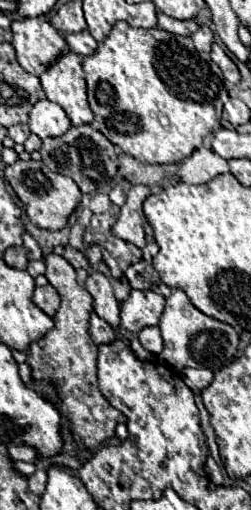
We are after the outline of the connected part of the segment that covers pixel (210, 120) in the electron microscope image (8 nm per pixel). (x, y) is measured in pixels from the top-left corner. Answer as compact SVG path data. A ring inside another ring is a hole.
M119 21L119 23L115 23L115 27L107 35L107 39L97 47L97 51L93 55L89 55L89 57L83 59L83 71L85 71L85 79L87 79L89 105L91 105L91 111L95 113L95 121L91 125L97 131L101 131L113 145L119 145L125 153L133 155L135 159L139 159L143 163L179 163L181 159L185 159L187 155L191 155L197 147L201 147L203 139L211 133L211 129L219 121L219 115L217 115L217 99L219 99L219 91L223 89L223 73L213 63L213 59L209 57L209 53L199 53L195 49L195 45L193 45L193 41L189 37L173 35L173 33L163 31L159 27L153 27L153 29L133 29L125 21Z

